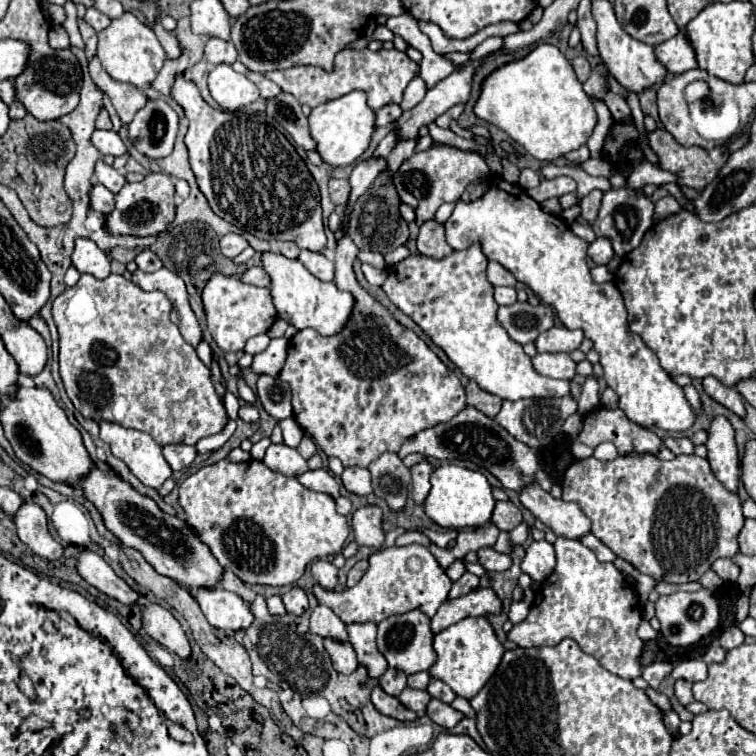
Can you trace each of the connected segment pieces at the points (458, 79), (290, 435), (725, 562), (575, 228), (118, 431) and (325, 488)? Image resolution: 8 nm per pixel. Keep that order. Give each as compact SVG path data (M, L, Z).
M477 59L463 65L459 71L453 71L449 77L441 79L435 87L427 89L425 99L417 107L403 111L401 119L397 119L399 139L417 137L421 125L429 125L439 115L443 115L449 107L457 103L465 103L471 95L471 79L477 67L481 67L481 63L483 59Z
M292 416L281 420L278 425L282 430L283 442L290 447L297 448L304 436L304 432L297 421L295 421L295 418Z
M717 559L711 569L725 581L725 583L735 583L739 577L739 567L731 559Z
M573 223L571 225L571 231L577 235L577 237L581 237L583 241L587 241L587 243L593 243L595 239L597 239L597 235L593 233L593 229L589 227L589 225L581 225L581 223Z
M103 419L99 421L99 429L99 437L111 447L113 455L119 457L143 485L159 489L163 481L171 477L171 467L149 433Z
M317 469L317 471L307 471L299 477L299 483L305 485L311 491L323 491L327 495L331 495L333 499L339 497L339 483L335 481L335 477L331 473L327 473L325 469Z

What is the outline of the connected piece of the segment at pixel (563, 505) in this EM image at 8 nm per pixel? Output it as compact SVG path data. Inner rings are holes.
M539 483L525 487L519 497L521 503L557 537L579 541L581 537L591 533L591 519L579 509L577 503L553 499L539 487Z

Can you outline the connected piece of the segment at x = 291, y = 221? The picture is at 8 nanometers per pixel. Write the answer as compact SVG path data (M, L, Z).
M183 75L175 79L171 95L183 107L185 117L189 119L189 131L185 135L185 145L189 149L189 163L197 177L201 193L209 201L209 207L219 217L233 223L237 229L247 231L257 239L293 241L297 243L299 249L323 251L327 237L321 221L319 187L313 175L309 173L305 161L287 141L287 137L281 131L277 131L271 123L267 123L261 113L241 113L241 111L231 113L213 109L201 99L199 89L191 81L185 81Z

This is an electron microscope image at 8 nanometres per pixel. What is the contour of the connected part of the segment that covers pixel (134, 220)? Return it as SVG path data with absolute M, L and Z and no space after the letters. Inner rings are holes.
M149 173L141 183L127 183L115 197L117 205L111 215L107 215L107 229L115 235L159 235L175 217L175 187L171 177L165 173Z

